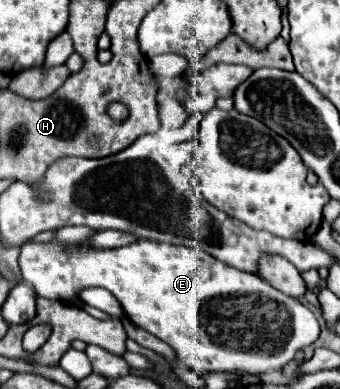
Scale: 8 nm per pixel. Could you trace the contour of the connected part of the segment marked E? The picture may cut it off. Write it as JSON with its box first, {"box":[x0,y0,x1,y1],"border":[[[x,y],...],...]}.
{"box":[18,240,320,372],"border":[[[136,240],[122,248],[110,250],[88,250],[80,246],[64,246],[58,242],[48,244],[24,244],[18,258],[22,278],[28,282],[38,296],[52,300],[76,300],[78,292],[88,286],[106,288],[116,296],[124,308],[126,318],[138,328],[164,340],[178,358],[192,370],[246,370],[246,372],[270,372],[282,370],[290,360],[294,360],[296,350],[310,346],[318,334],[320,326],[316,316],[300,304],[296,298],[290,298],[276,288],[272,288],[260,276],[242,272],[234,266],[228,266],[214,256],[186,246],[162,244]]]}

